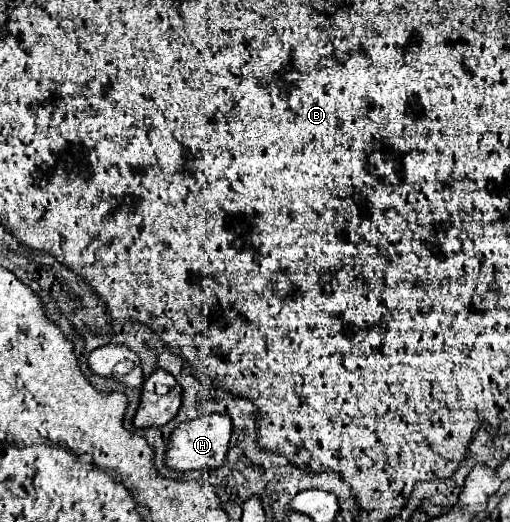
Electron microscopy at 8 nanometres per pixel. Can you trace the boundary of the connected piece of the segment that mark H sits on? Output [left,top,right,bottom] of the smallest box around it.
[167,413,231,471]

